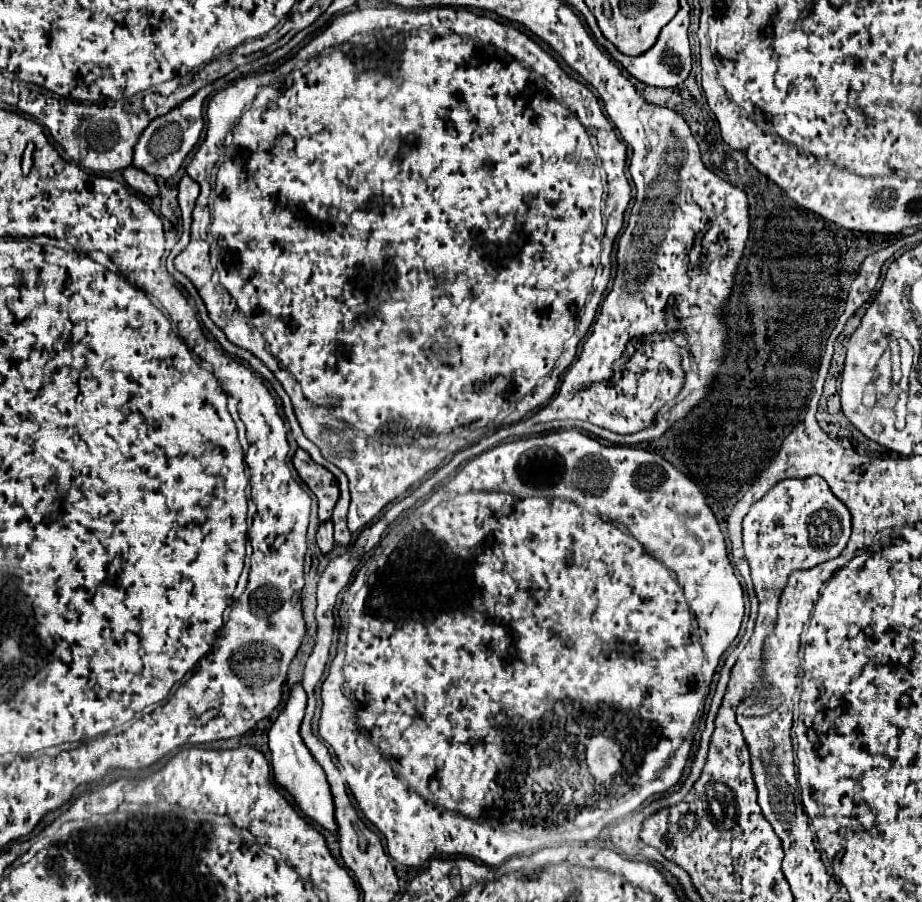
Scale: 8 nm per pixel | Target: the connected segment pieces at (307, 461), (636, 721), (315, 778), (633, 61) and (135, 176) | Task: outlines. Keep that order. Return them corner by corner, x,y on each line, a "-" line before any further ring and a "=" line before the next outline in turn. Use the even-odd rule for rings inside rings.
297,449
293,455
293,467
297,475
307,483
307,487
315,493
319,501
319,519
331,519
335,501
339,497
339,487
337,479
319,463
311,461
311,455
303,449
=
567,429
567,431
557,431
557,433
547,433
547,435
539,435
539,437
525,437
525,439
515,439
515,441
507,441
507,443
503,443
503,445
505,445
505,475
501,475
501,477
499,477
499,479
495,479
495,477
489,477
489,469
491,469
491,467
489,467
489,465
487,465
487,467
485,467
485,469
487,469
487,475
485,475
485,477
483,477
483,479
479,479
479,477
477,477
477,473
469,473
469,475
467,475
467,473
465,473
465,467
463,467
463,469
461,469
461,471
459,471
459,473
457,473
457,475
455,475
455,477
453,477
453,479
449,479
449,481
447,481
447,483
445,483
445,485
442,485
442,486
440,486
440,487
439,487
439,488
438,488
438,489
436,489
436,490
435,490
435,491
434,491
434,492
433,492
433,493
432,493
432,494
431,494
431,496
430,496
430,497
429,497
429,498
428,498
428,500
427,500
427,501
426,501
426,502
424,502
424,503
423,503
423,504
421,504
421,505
420,505
420,506
419,506
419,507
418,507
418,508
417,508
417,510
416,510
416,512
417,512
417,513
411,513
411,515
407,515
407,517
405,517
405,519
403,519
403,521
399,521
399,523
397,523
397,525
395,525
395,527
391,527
391,529
389,529
389,531
387,531
387,533
385,533
385,535
383,535
383,539
381,539
381,543
379,543
379,545
377,545
377,547
375,547
375,551
373,551
373,553
375,553
375,555
373,555
373,557
371,557
371,561
367,561
367,562
365,562
365,563
364,563
364,564
363,564
363,565
362,565
362,567
361,567
361,568
360,568
360,570
359,570
359,571
358,571
358,573
357,573
357,575
356,575
356,576
355,576
355,578
354,578
354,580
353,580
353,582
352,582
352,583
351,583
351,585
350,585
350,586
349,586
349,588
348,588
348,590
347,590
347,591
346,591
346,592
345,592
345,593
344,593
344,598
343,598
343,603
342,603
342,605
341,605
341,606
340,606
340,608
339,608
339,610
338,610
338,616
339,616
339,618
340,618
340,620
341,620
341,627
340,627
340,629
339,629
339,635
340,635
340,636
342,636
342,637
343,637
343,638
344,638
344,639
345,639
345,641
346,641
346,642
347,642
347,643
345,643
345,644
341,644
341,647
339,647
339,649
338,649
338,650
337,650
337,654
336,654
336,655
335,655
335,659
333,659
333,661
331,661
331,667
329,667
329,675
327,675
327,679
325,679
325,681
323,681
323,685
321,685
321,699
323,699
323,707
321,707
321,717
319,717
319,735
321,735
321,737
323,737
323,739
325,739
325,743
329,743
329,745
331,745
331,747
333,747
333,749
335,749
335,753
337,753
337,759
339,759
339,765
341,765
341,767
343,767
343,769
341,769
341,771
343,771
343,777
345,777
345,781
347,781
347,785
349,785
349,789
351,789
351,793
353,793
353,797
355,797
355,801
357,801
357,805
359,805
359,809
361,809
361,813
363,813
363,815
365,815
365,819
369,819
369,821
371,821
371,823
373,823
373,825
375,825
375,827
377,827
377,829
379,829
379,831
381,831
381,833
383,833
383,835
385,835
385,839
387,839
387,845
389,845
389,847
387,847
387,851
389,851
389,855
391,855
391,857
393,857
393,859
395,859
395,861
397,861
397,863
401,863
401,865
409,865
409,867
421,867
421,865
425,865
425,863
427,863
427,861
429,861
429,859
433,859
433,857
437,857
437,855
441,855
441,857
471,857
471,859
479,859
479,861
483,861
483,863
485,863
485,865
489,865
489,867
497,867
497,865
501,865
501,863
504,863
504,862
505,862
505,861
507,861
507,860
508,860
508,859
510,859
510,858
513,858
513,857
515,857
515,858
516,858
516,860
523,860
523,867
522,867
522,869
525,869
525,873
527,873
527,875
529,875
529,873
533,873
533,871
535,871
535,869
539,869
539,867
545,867
545,865
561,865
561,863
569,863
569,865
579,865
579,863
571,863
571,861
563,861
563,847
597,847
597,849
611,849
611,851
616,851
616,849
615,849
615,846
614,846
614,844
613,844
613,842
612,842
612,841
611,841
611,840
610,840
610,836
609,836
609,835
610,835
610,831
611,831
611,829
612,829
612,828
613,828
613,827
614,827
614,826
615,826
615,822
616,822
616,821
615,821
615,819
621,819
621,817
625,817
625,815
627,815
627,813
631,813
631,811
635,811
635,809
637,809
637,807
639,807
639,805
641,805
641,803
643,803
643,801
645,801
645,799
647,799
647,797
651,797
651,795
655,795
655,793
663,793
663,791
667,791
667,789
671,789
671,787
673,787
673,785
677,785
677,783
679,783
679,779
681,779
681,775
683,775
683,771
685,771
685,765
687,765
687,761
689,761
689,753
691,753
691,747
693,747
693,738
692,738
692,736
691,736
691,733
693,733
693,732
694,732
694,725
695,725
695,719
696,719
696,717
697,717
697,713
699,713
699,711
700,711
700,710
703,710
703,704
704,704
704,702
703,702
703,699
705,699
705,697
707,697
707,695
709,695
709,687
707,687
707,683
711,683
711,679
713,679
713,673
715,673
715,669
717,669
717,665
719,665
719,660
720,660
720,659
721,659
721,655
723,655
723,653
725,653
725,651
727,651
727,648
728,648
728,647
729,647
729,645
731,645
731,643
733,643
733,639
735,639
735,637
737,637
737,633
739,633
739,627
741,627
741,619
743,619
743,611
745,611
745,603
743,603
743,589
741,589
741,583
739,583
739,579
737,579
737,577
735,577
735,573
733,573
733,567
731,567
731,563
729,563
729,557
727,557
727,547
725,547
725,537
723,537
723,533
721,533
721,529
719,529
719,523
717,523
717,519
715,519
715,515
713,515
713,511
711,511
711,509
709,509
709,505
707,505
707,503
705,503
705,497
703,497
703,493
701,493
701,491
699,491
699,487
697,487
697,485
695,485
695,483
693,483
693,481
689,481
689,479
687,479
687,475
683,475
683,473
681,473
681,471
677,471
677,469
675,469
675,467
673,467
673,465
671,465
671,463
667,463
667,461
665,461
665,459
663,459
663,457
661,457
661,455
657,455
657,453
651,453
651,451
645,451
645,449
635,449
635,447
619,447
619,445
605,445
605,443
599,443
599,441
597,441
597,439
595,439
595,437
589,437
589,435
585,435
585,433
581,433
581,431
577,431
577,429
-
479,489
505,489
505,493
475,493
475,491
479,491
-
691,611
693,611
693,615
695,615
695,625
697,625
697,627
699,627
699,633
701,633
701,641
699,641
699,633
697,633
697,631
695,631
695,627
693,627
693,615
691,615
-
701,665
703,665
703,675
705,675
705,681
707,681
707,683
705,683
705,685
697,685
697,683
699,683
699,681
697,681
697,677
699,677
699,673
701,673
-
587,751
597,751
597,755
593,755
593,759
589,759
589,755
587,755
=
293,683
289,687
289,699
287,699
285,707
279,711
277,719
273,721
273,725
269,729
269,749
271,749
271,759
273,759
271,765
273,765
275,781
279,785
283,785
295,797
297,805
303,809
303,813
307,817
311,817
315,823
319,823
321,827
325,827
327,831
331,831
333,835
337,835
339,825
335,821
335,803
333,803
327,775
299,735
299,725
301,725
301,719
305,713
305,705
307,705
307,695
305,695
301,683
=
603,45
615,61
629,73
653,87
675,87
683,83
691,71
691,51
687,45
653,45
637,57
623,55
615,45
=
133,165
125,167
123,169
123,179
135,191
141,191
141,193
145,193
149,197
157,195
157,183
155,183
155,179
149,173
145,173
143,169
139,169
139,167
133,167

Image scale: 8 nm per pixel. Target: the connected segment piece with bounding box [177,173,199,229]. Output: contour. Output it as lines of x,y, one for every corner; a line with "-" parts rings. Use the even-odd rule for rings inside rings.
185,173
179,181
179,207
181,207
181,213
183,213
183,223
185,223
185,229
189,227
191,223
191,211
193,211
193,205
195,205
195,199
199,195
199,185

